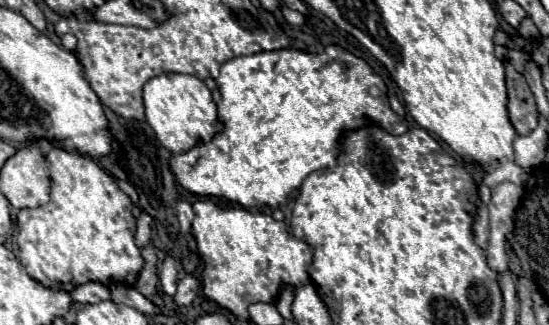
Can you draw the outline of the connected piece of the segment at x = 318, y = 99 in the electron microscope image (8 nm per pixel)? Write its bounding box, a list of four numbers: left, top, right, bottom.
[167,47,408,209]

